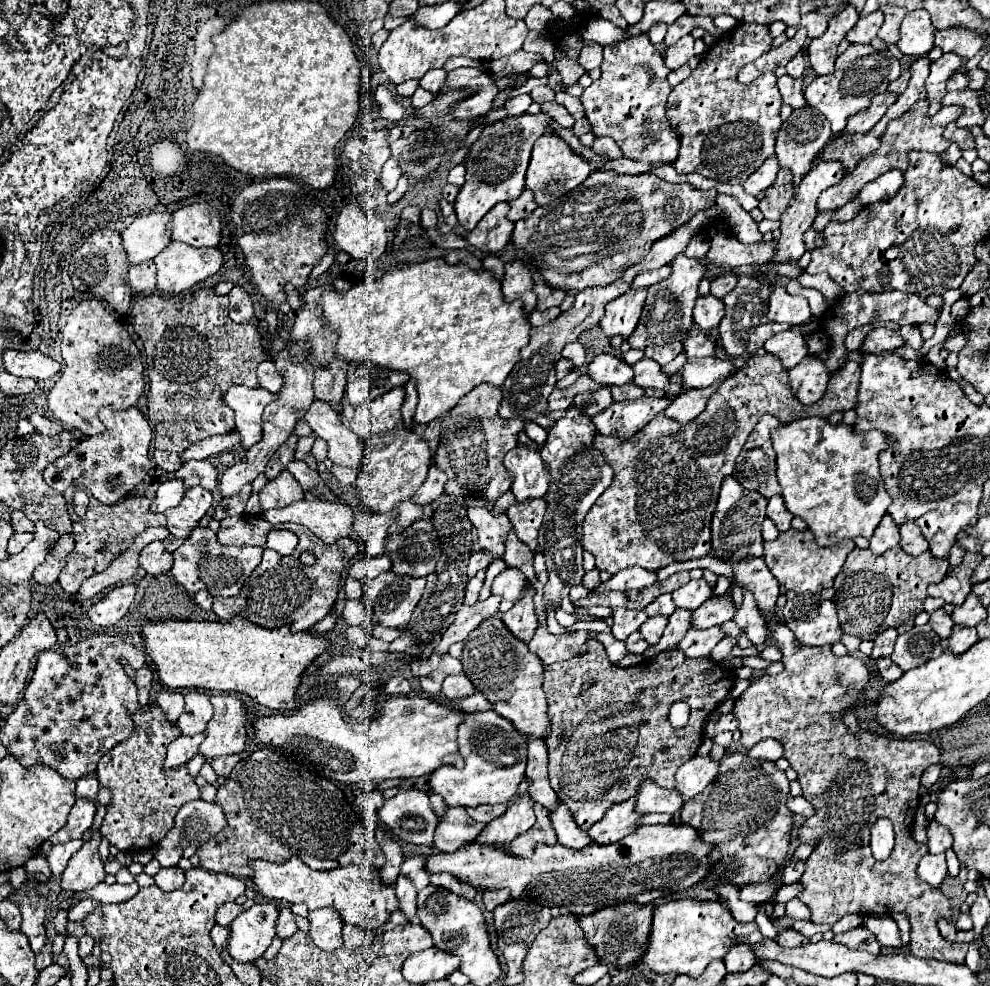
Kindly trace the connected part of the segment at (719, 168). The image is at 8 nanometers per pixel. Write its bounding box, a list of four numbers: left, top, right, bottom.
[667,24,783,184]

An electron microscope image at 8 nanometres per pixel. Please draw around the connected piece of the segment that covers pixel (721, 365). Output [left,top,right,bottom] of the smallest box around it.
[681,356,735,388]

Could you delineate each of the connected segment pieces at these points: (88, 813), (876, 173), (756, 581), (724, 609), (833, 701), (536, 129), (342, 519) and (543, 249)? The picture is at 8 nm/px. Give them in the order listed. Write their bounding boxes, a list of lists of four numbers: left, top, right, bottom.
[[49,798,97,844],[819,100,963,210],[733,558,779,620],[691,592,739,628],[735,622,967,964],[455,112,549,232],[263,498,353,542],[513,170,717,290]]

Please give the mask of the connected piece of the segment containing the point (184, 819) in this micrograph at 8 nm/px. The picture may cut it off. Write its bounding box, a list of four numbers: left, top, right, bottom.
[155,800,225,868]

